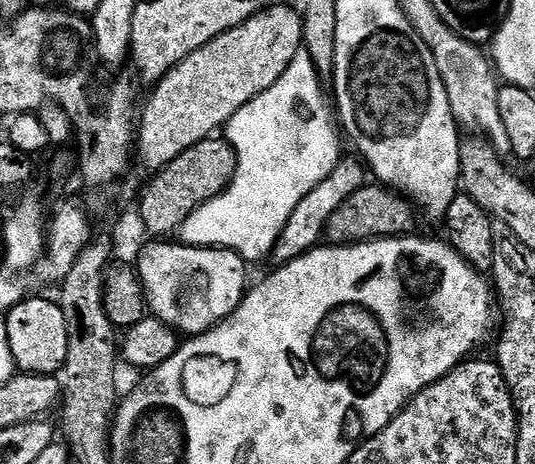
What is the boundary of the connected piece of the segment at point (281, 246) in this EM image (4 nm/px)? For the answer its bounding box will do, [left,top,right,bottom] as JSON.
[269,158,365,267]

